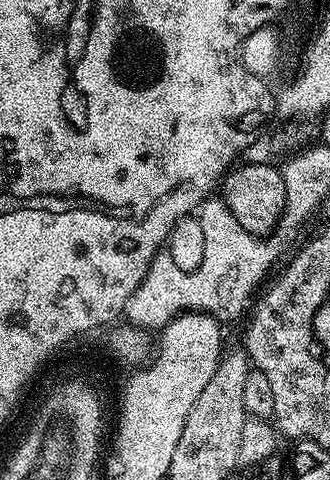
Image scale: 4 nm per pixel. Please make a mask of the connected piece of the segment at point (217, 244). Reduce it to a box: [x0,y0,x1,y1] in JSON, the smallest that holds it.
[197,198,282,321]

